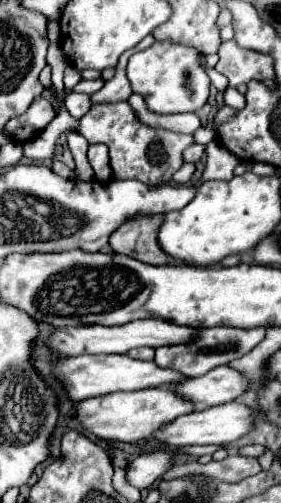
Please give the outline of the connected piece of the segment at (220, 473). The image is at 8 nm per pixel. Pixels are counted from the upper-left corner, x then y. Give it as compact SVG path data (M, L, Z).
M233 454L233 456L227 456L225 460L221 462L209 462L205 466L201 464L193 464L189 462L189 470L191 472L201 472L209 478L215 478L215 480L221 480L221 482L239 482L247 476L253 476L261 470L257 458L245 458L245 456L239 456L239 454Z

